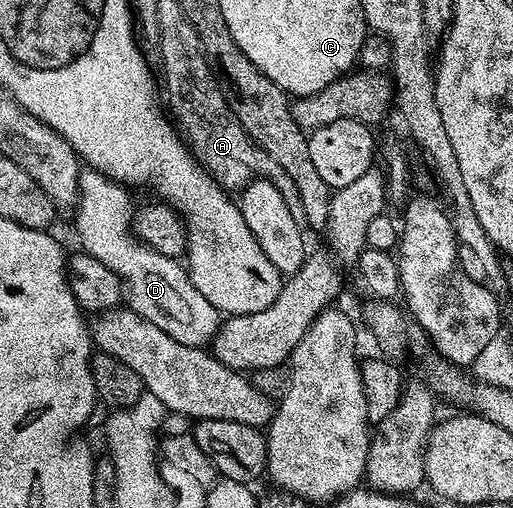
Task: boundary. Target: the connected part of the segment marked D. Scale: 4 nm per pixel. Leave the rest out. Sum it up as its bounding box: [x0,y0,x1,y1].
[73,167,219,346]

